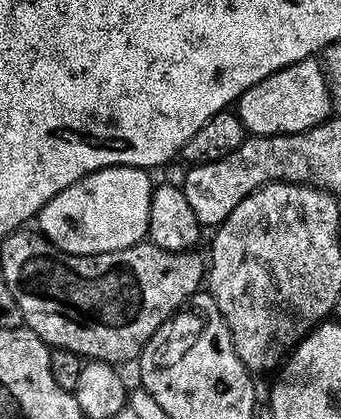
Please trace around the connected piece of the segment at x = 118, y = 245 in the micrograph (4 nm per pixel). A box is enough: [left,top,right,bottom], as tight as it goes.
[37,167,153,255]

